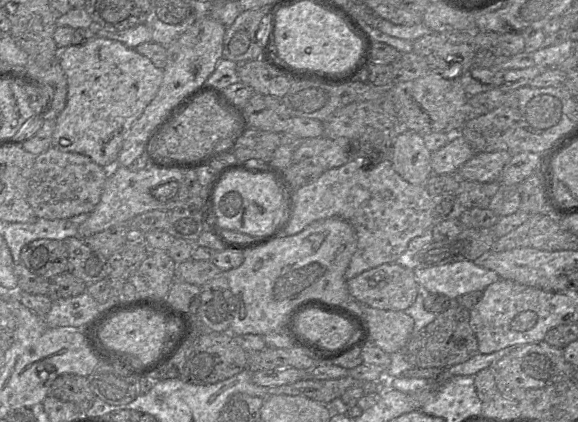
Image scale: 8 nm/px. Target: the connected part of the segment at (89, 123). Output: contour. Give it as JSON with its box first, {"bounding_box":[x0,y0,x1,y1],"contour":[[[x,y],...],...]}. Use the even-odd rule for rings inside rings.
{"bounding_box":[52,36,163,168],"contour":[[[92,36],[83,45],[70,45],[61,50],[58,62],[67,77],[68,92],[65,108],[54,116],[52,146],[62,152],[85,155],[104,168],[113,168],[130,128],[157,94],[163,80],[163,69],[157,68],[135,48],[99,36]]]}

